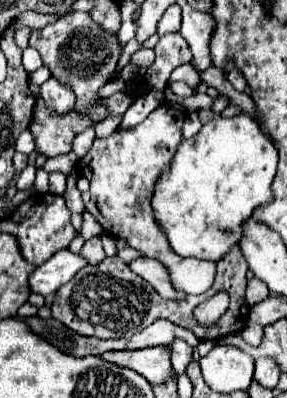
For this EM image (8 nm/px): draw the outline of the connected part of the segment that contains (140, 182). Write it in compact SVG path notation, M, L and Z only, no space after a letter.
M158 106L138 126L124 132L112 132L108 138L96 138L80 164L80 174L90 180L92 200L88 204L88 212L98 218L106 232L124 238L128 246L140 254L160 260L170 270L174 288L186 294L204 294L214 282L216 262L174 254L166 242L166 234L158 230L158 222L154 222L154 210L150 206L154 186L170 168L178 144L182 142L182 122L182 108Z

